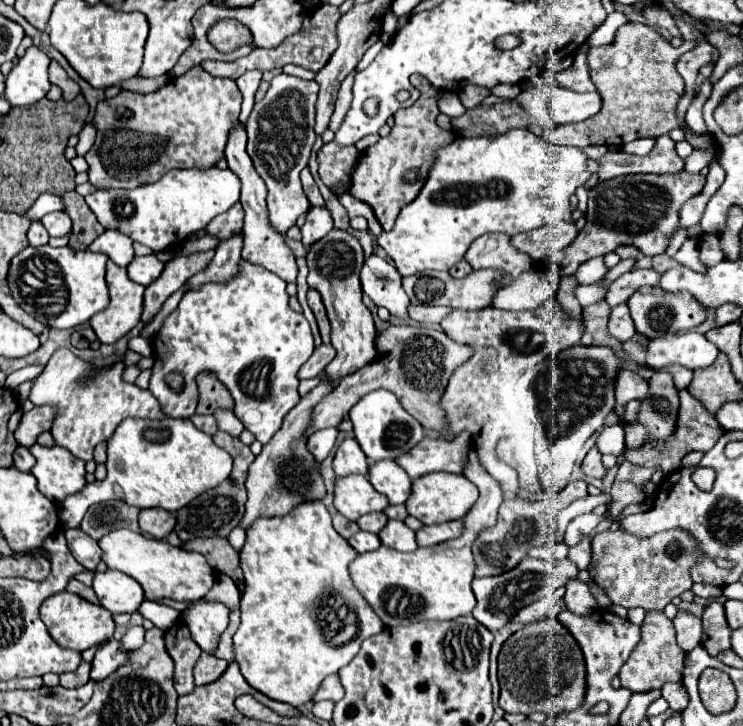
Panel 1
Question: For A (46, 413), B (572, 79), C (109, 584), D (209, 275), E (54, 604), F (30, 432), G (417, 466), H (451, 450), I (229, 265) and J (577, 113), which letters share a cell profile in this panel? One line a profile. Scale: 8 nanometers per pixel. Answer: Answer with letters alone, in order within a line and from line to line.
A F
B
C
D I
E
G H
J

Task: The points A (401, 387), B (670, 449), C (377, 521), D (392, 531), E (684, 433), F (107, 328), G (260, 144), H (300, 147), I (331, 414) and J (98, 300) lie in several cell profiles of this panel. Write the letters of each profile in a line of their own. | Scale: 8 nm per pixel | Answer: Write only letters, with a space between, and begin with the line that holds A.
A I
B E
C
D
F
G H
J

